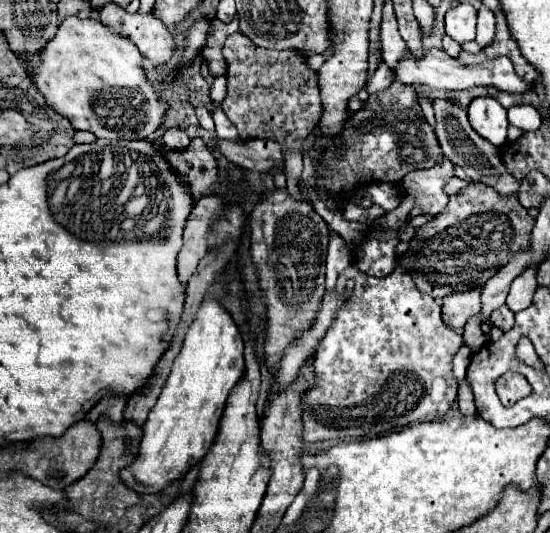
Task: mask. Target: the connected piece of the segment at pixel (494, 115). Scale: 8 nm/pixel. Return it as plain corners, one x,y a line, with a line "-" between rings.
475,97
467,107
471,127
491,141
493,145
503,145
507,139
507,111
493,97

